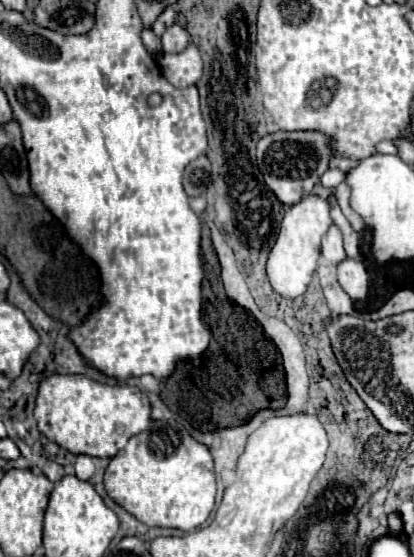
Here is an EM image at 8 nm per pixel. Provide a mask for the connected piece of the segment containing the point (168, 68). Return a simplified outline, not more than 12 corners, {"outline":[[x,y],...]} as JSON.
{"outline":[[189,44],[159,62],[163,76],[177,88],[201,78],[201,54]]}

